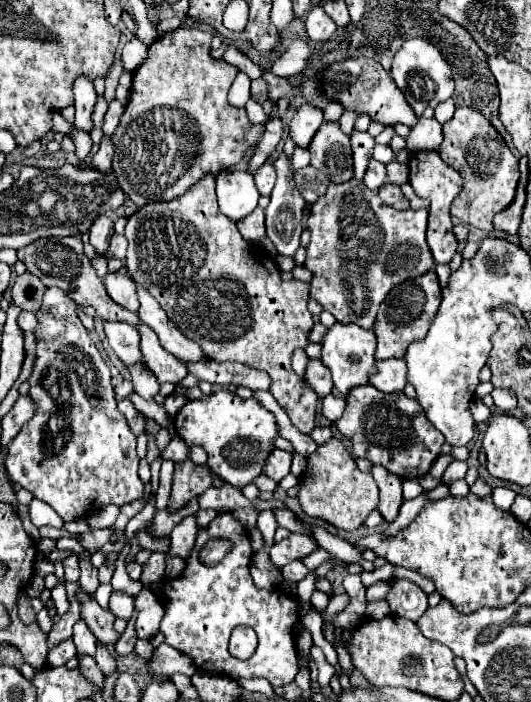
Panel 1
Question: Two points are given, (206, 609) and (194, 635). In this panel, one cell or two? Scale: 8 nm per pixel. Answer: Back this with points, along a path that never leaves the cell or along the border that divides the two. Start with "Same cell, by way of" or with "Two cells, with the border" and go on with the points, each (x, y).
Same cell, by way of (193, 624)

